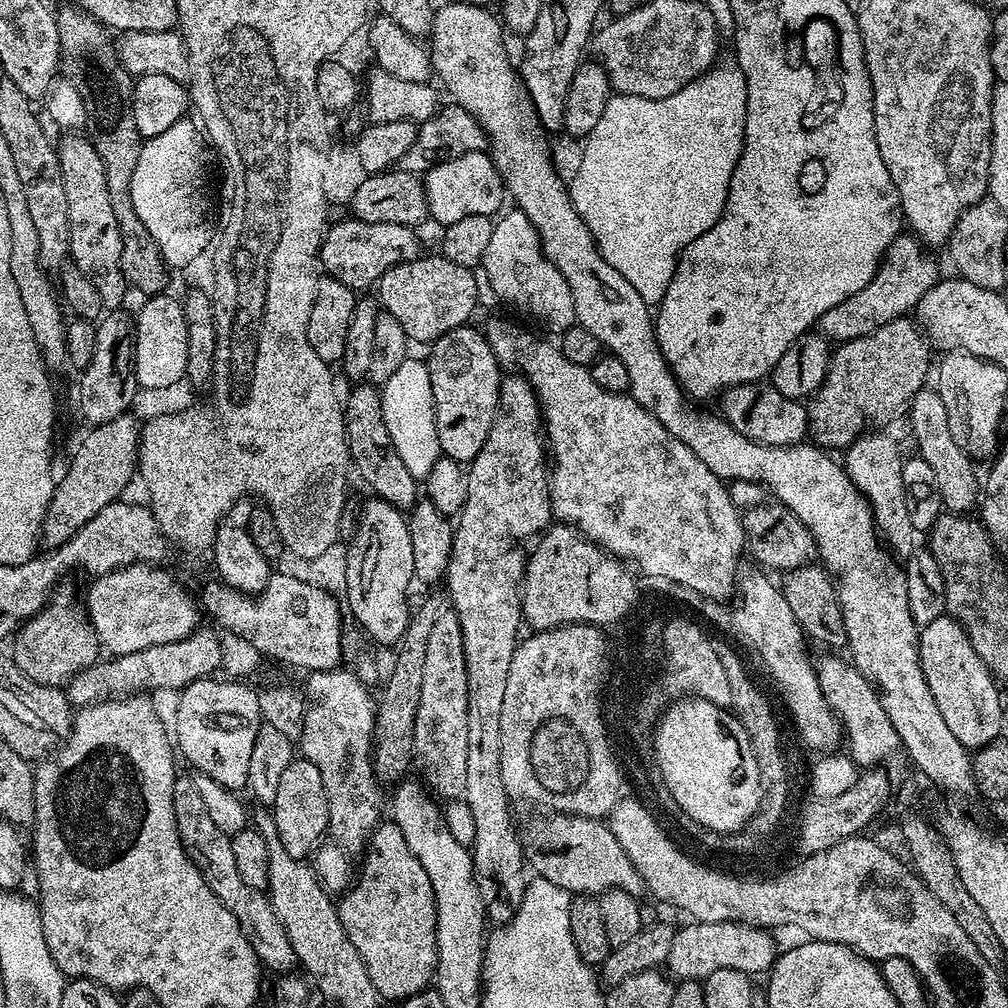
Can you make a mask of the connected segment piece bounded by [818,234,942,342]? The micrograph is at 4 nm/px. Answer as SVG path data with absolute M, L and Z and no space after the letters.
M901 234L884 253L876 276L858 294L850 294L846 302L838 302L838 306L830 306L826 314L818 321L818 328L829 341L843 342L862 338L866 334L874 334L886 322L901 319L907 310L915 309L917 302L941 279L940 268L923 252L921 241L912 234Z

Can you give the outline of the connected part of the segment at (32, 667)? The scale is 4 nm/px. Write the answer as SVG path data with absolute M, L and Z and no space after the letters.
M57 591L44 608L25 620L11 641L11 663L39 684L67 685L68 679L81 672L86 666L101 659L102 645L99 634L94 630L88 609L68 592Z

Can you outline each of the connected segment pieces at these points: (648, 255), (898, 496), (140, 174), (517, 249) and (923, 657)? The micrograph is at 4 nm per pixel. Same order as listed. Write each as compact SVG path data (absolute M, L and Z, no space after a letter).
M716 66L705 72L703 76L682 86L682 90L670 94L670 98L665 100L637 100L619 94L609 95L606 110L602 110L598 124L594 126L594 130L590 130L590 134L583 141L584 153L580 156L580 165L577 166L572 180L570 179L574 210L578 210L582 222L588 227L600 256L606 258L606 262L610 262L610 266L614 266L614 270L618 270L618 274L622 274L622 278L626 278L626 282L630 282L630 286L634 286L634 290L649 306L659 305L661 298L666 294L666 290L674 278L676 261L680 258L681 250L690 242L694 242L694 238L706 234L706 230L710 230L710 226L714 226L714 222L718 222L718 218L724 212L730 178L734 174L734 166L738 162L740 151L744 145L745 118L746 78L735 66L729 66L729 68Z
M865 434L848 445L842 464L854 486L868 499L879 535L889 545L908 544L917 531L910 522L910 513L906 511L906 490L902 486L904 460L899 446L890 437L876 435L880 434Z
M191 119L178 120L174 122L174 126L170 126L170 130L165 130L163 134L147 137L140 145L138 166L134 166L134 178L130 178L130 198L134 198L134 214L138 214L138 218L142 218L146 230L150 230L150 238L154 238L154 242L158 242L158 250L162 254L165 264L172 270L194 263L204 251L206 251L205 253L209 251L214 240L214 228L212 232L212 168L208 165L210 148L197 121Z
M517 208L505 211L492 226L489 245L480 266L486 270L497 299L530 316L548 333L558 336L576 321L573 294L557 268L540 248L540 239L526 214Z
M943 614L920 628L920 665L926 686L930 686L930 694L934 694L938 710L942 710L942 719L964 748L981 748L1001 735L1000 727L1004 724L1001 689L986 662L978 658L978 650L974 650L959 622Z

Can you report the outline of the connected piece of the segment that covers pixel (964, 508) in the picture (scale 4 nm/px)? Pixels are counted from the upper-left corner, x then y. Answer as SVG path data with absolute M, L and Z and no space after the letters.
M921 390L912 399L912 406L906 413L906 420L912 423L912 436L916 439L919 459L930 462L938 482L940 503L949 513L968 514L978 504L978 476L972 469L973 457L954 442L954 434L950 434L950 418L946 414L946 402L942 402L939 391Z

